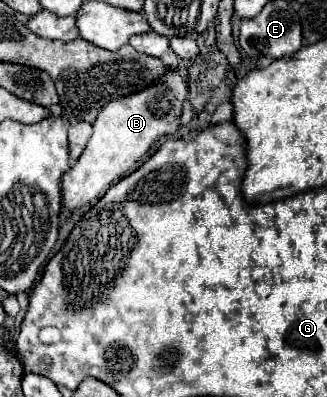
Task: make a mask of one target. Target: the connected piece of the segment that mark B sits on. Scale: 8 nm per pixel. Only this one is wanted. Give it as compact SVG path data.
M168 70L162 74L162 80L154 82L152 86L108 102L94 122L94 134L88 140L82 156L62 178L64 208L74 212L84 206L92 206L92 202L98 202L98 198L104 196L112 184L134 172L142 164L142 156L160 136L174 134L178 130L182 102L186 96L188 76L182 76L178 70Z

